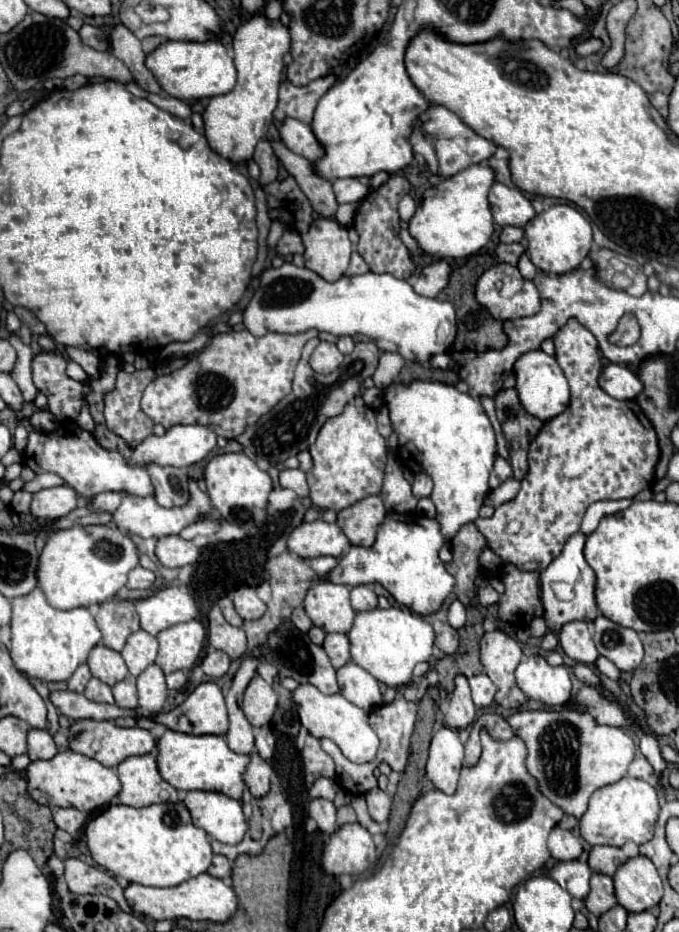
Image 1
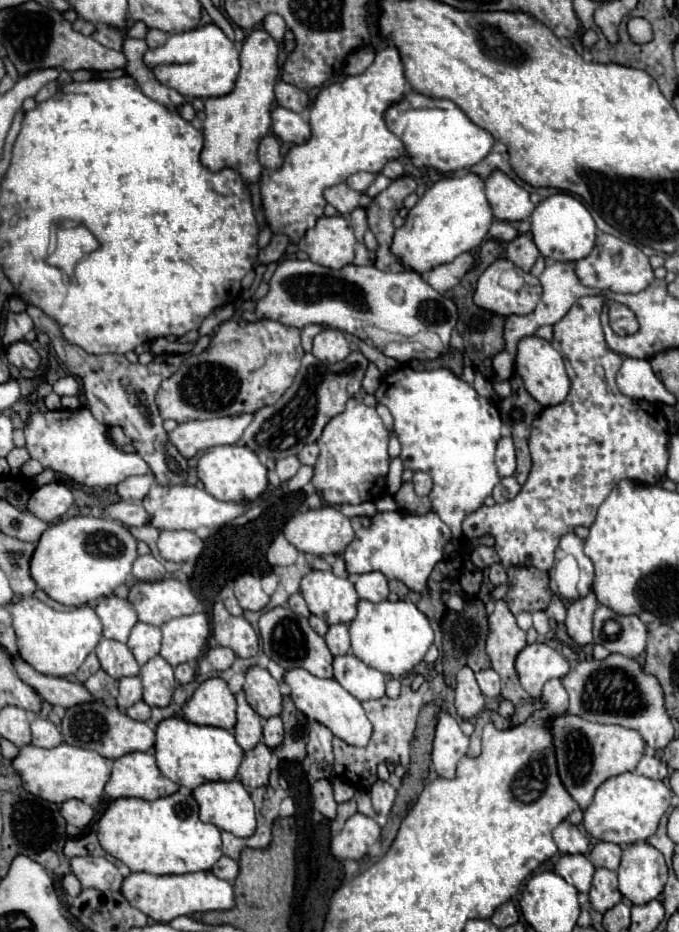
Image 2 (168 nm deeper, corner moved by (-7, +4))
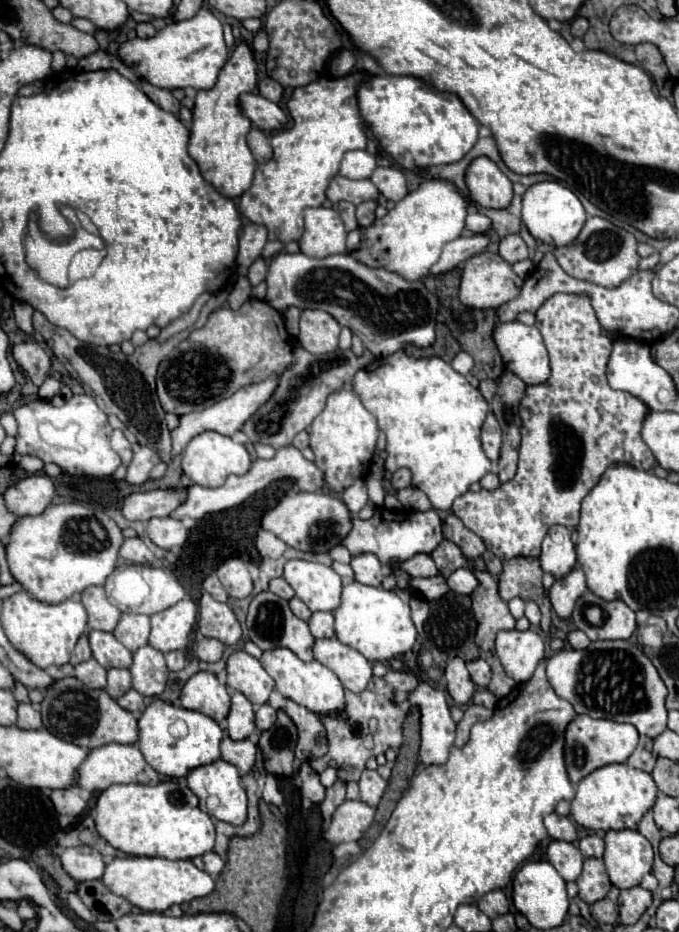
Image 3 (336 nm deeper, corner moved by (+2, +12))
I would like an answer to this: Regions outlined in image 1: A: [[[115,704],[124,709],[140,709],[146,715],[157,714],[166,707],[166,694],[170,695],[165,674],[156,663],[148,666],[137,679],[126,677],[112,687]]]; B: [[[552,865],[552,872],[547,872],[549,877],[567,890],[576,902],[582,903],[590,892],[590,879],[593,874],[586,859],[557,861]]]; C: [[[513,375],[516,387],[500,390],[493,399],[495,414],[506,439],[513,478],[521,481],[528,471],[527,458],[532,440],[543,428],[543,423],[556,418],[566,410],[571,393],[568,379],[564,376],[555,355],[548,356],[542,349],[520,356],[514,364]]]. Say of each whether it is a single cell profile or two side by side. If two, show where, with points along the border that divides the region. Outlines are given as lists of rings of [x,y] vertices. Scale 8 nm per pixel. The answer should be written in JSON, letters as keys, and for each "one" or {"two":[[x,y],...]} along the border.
{"A":{"two":[[137,679],[136,695],[138,707]]},"B":"one","C":{"two":[[515,388],[522,406],[542,423]]}}

